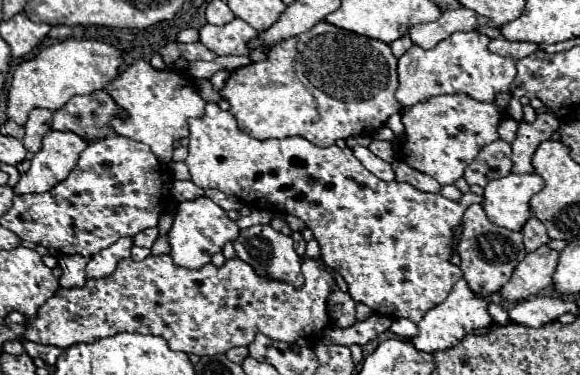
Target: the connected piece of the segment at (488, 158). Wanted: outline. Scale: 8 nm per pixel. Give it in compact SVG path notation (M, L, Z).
M495 140L479 150L475 160L465 170L467 184L479 184L485 186L489 180L503 178L511 172L511 144L503 140Z

